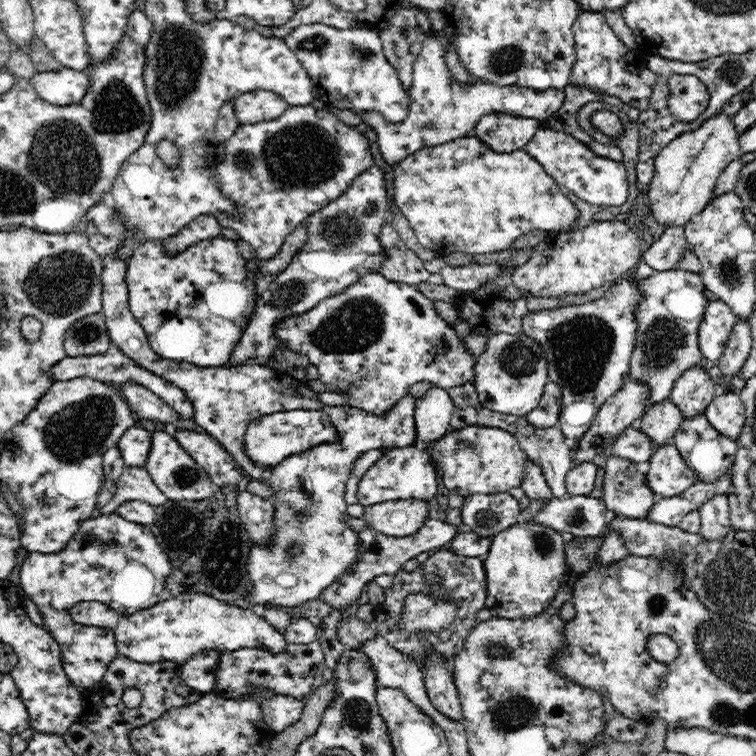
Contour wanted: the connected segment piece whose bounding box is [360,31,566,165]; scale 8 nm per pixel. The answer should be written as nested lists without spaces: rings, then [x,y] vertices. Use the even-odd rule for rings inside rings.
[[[447,31],[437,35],[432,33],[424,40],[421,52],[413,65],[412,86],[407,90],[410,110],[404,122],[388,123],[375,112],[360,114],[364,124],[376,132],[376,146],[384,162],[395,165],[422,148],[468,137],[468,132],[475,128],[483,115],[506,113],[514,117],[537,119],[542,123],[548,123],[566,100],[564,91],[558,89],[536,91],[518,86],[496,86],[480,81],[459,84],[447,68],[442,38],[436,37],[447,35]]]

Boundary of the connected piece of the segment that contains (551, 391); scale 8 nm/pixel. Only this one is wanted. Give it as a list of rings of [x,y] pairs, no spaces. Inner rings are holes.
[[[550,380],[545,384],[545,389],[534,410],[525,414],[528,421],[534,426],[550,427],[555,426],[561,413],[561,390],[560,387]]]

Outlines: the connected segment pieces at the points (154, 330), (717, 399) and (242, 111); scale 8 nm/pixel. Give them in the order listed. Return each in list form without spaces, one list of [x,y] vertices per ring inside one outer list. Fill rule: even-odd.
[[[223,236],[197,242],[175,255],[166,253],[164,241],[160,239],[138,246],[128,259],[125,283],[129,290],[129,309],[142,325],[152,350],[170,361],[201,367],[227,366],[234,346],[252,317],[257,300],[254,277],[246,262],[238,253],[236,241]]]
[[[717,392],[704,415],[720,434],[734,441],[746,420],[745,406],[738,392]]]
[[[264,90],[238,95],[233,104],[238,121],[242,125],[275,120],[289,108],[280,95]]]

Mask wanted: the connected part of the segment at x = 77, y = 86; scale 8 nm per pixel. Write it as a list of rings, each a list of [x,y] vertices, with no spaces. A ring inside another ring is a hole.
[[[65,67],[56,71],[37,73],[29,82],[42,101],[54,106],[82,102],[82,97],[94,84],[89,72]]]

